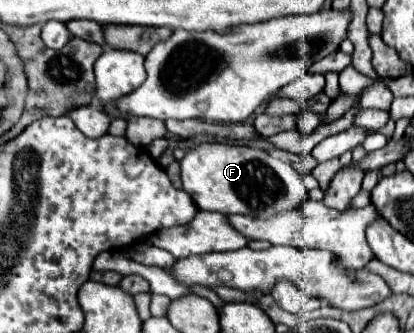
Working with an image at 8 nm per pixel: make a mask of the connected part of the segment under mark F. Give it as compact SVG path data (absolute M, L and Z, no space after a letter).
M200 143L180 159L180 177L184 191L194 199L198 209L218 211L224 215L260 215L262 219L300 207L308 199L302 175L288 163L270 157L262 149L246 145Z

